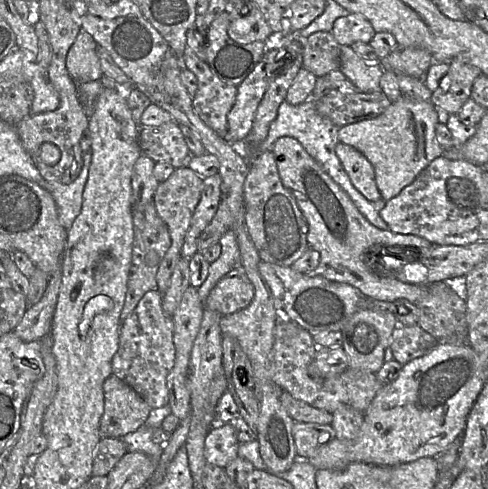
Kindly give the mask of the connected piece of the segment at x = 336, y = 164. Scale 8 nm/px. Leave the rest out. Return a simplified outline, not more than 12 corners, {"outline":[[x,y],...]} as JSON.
{"outline":[[316,100],[284,101],[262,152],[283,136],[306,152],[375,227],[386,201],[367,200],[351,183],[335,148],[338,130]]}

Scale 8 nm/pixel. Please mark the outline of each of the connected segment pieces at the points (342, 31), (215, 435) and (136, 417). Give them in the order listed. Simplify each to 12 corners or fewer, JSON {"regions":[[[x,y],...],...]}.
{"regions":[[[350,13],[334,22],[340,46],[369,44],[376,31],[366,18]],[[215,421],[205,460],[225,468],[238,457],[235,429]],[[111,375],[103,391],[103,437],[121,438],[145,423],[151,408]]]}

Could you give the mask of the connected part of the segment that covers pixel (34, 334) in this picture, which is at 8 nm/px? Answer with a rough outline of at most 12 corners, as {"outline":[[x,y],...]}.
{"outline":[[62,271],[49,276],[29,305],[15,334],[39,341],[50,334]]}

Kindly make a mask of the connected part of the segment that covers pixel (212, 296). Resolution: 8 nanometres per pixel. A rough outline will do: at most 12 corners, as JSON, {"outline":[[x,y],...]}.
{"outline":[[241,268],[217,282],[203,306],[222,315],[246,308],[252,283]]}

